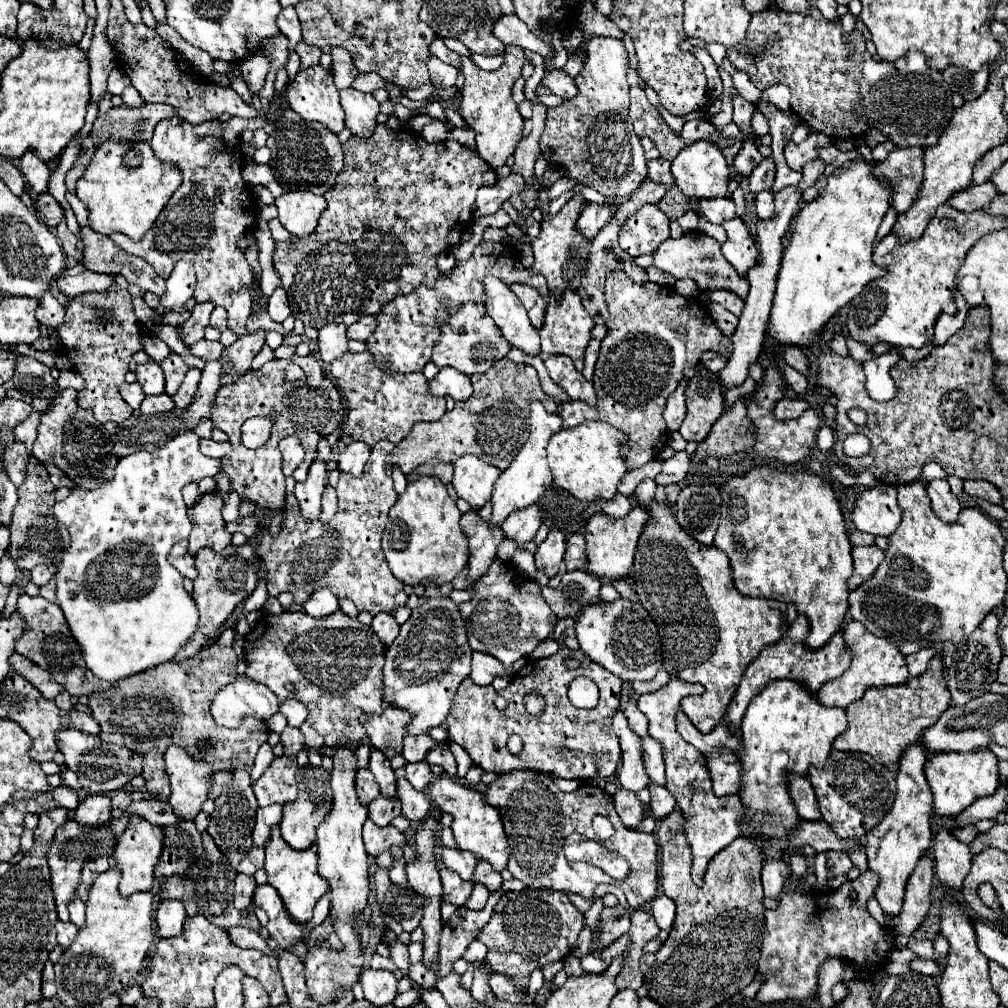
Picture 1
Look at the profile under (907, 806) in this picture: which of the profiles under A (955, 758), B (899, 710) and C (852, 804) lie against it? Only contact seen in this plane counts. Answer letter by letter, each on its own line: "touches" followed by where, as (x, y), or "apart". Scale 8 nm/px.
A: touches (928, 782)
B: touches (904, 750)
C: touches (888, 810)

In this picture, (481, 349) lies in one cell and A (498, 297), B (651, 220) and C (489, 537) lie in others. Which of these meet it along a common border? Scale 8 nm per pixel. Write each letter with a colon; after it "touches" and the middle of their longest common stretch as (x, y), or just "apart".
A: touches (497, 326)
B: apart
C: apart

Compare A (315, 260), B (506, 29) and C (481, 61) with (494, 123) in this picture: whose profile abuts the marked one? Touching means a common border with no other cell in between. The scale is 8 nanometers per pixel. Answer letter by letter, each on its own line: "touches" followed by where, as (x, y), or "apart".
A: touches (484, 159)
B: touches (515, 45)
C: touches (485, 69)

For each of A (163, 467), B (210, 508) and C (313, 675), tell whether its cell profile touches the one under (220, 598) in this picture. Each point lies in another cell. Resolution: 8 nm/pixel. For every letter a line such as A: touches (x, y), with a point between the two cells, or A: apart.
A: touches (196, 625)
B: touches (212, 549)
C: apart

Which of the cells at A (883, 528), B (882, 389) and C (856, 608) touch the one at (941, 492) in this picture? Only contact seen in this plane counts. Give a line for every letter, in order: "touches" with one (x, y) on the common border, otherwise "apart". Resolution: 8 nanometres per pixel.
A: apart
B: apart
C: touches (936, 512)

